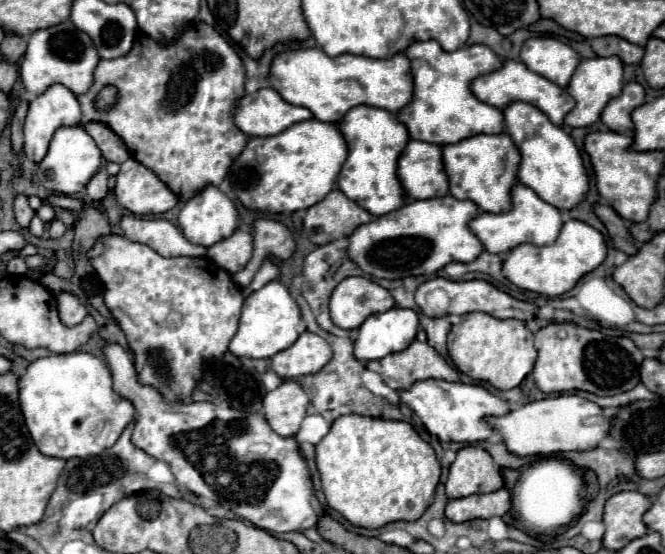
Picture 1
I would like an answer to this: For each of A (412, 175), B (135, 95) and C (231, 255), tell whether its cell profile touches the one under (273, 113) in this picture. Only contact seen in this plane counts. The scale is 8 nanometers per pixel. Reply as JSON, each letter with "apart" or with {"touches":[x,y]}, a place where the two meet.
{"A":"apart","B":{"touches":[234,122]},"C":"apart"}

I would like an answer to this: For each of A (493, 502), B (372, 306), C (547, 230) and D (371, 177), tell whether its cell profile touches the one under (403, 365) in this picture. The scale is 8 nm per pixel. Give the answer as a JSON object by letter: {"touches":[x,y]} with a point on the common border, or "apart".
{"A":"apart","B":"apart","C":"apart","D":"apart"}

